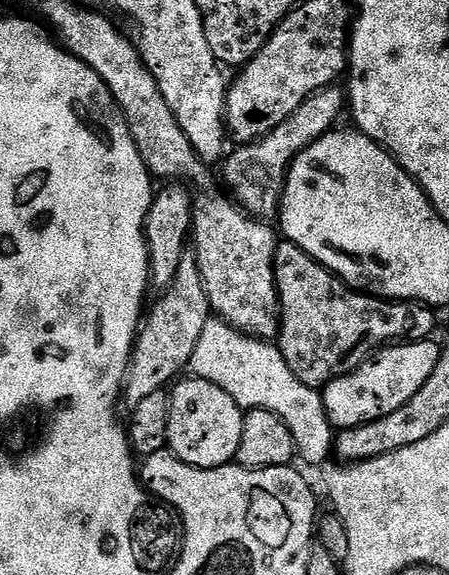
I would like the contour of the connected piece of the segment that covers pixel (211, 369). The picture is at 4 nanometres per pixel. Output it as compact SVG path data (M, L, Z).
M219 316L208 319L202 337L190 356L188 370L210 384L218 384L241 410L269 410L290 428L296 453L312 466L320 466L334 454L337 431L324 407L324 395L315 386L307 386L298 378L282 356L279 345L262 338L253 338L236 330Z

